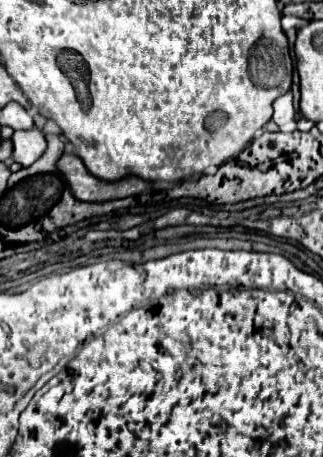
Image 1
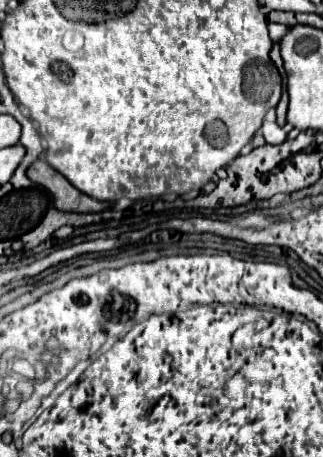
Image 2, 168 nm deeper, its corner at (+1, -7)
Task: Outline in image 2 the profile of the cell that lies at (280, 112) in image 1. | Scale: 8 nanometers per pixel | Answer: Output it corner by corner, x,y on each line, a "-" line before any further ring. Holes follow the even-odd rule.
268,111
266,117
264,117
262,135
264,135
264,141
266,141
268,145
280,145
280,143
286,141
286,131
276,123
274,111

